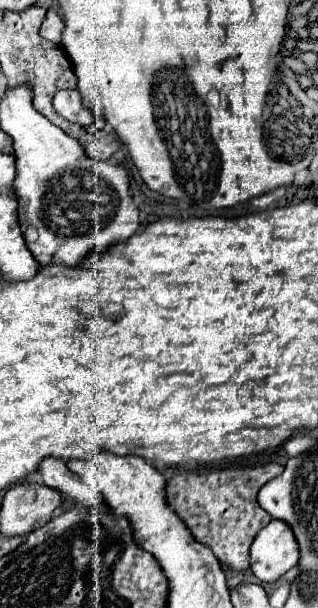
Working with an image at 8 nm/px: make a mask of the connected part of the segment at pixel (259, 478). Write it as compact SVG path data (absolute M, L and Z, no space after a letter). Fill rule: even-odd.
M266 463L257 466L230 467L215 470L208 475L184 473L166 481L166 501L170 509L182 517L194 539L208 545L218 561L234 571L246 571L250 567L250 545L264 525L272 521L258 505L258 491L270 479L282 473L282 465Z

